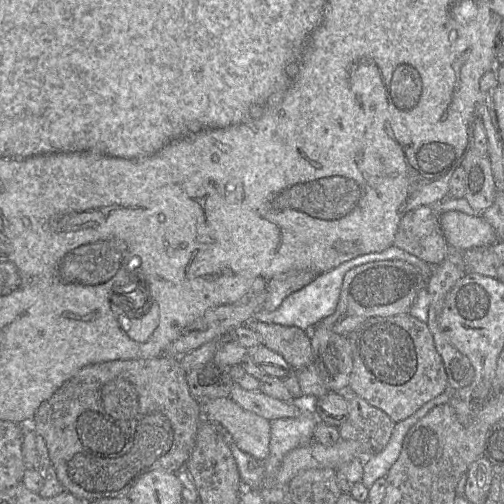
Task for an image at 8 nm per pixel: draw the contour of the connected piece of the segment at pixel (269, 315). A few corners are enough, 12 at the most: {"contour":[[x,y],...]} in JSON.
{"contour":[[396,246],[360,255],[317,275],[255,320],[311,330],[335,312],[348,270],[368,262],[433,267]]}

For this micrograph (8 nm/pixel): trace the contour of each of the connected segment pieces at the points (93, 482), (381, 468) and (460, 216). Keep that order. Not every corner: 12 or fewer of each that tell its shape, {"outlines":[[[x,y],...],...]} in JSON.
{"outlines":[[[178,358],[90,364],[32,418],[64,490],[184,469]],[[446,391],[396,422],[385,448],[363,461],[362,482],[369,489],[386,477],[398,459],[409,429],[434,406],[449,403]],[[443,211],[450,248],[491,247],[499,240],[482,213]]]}

